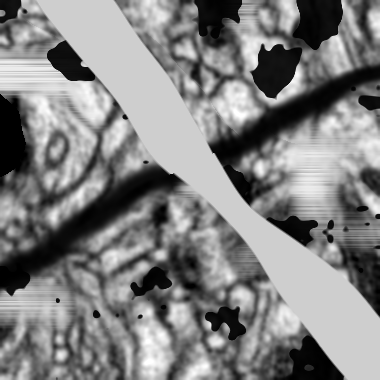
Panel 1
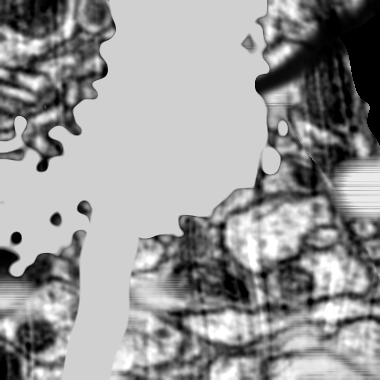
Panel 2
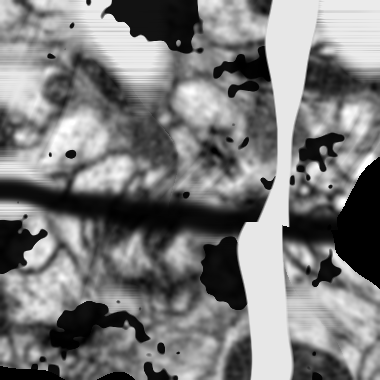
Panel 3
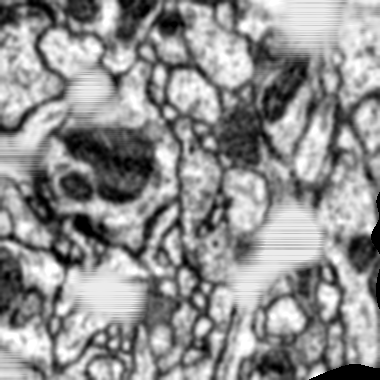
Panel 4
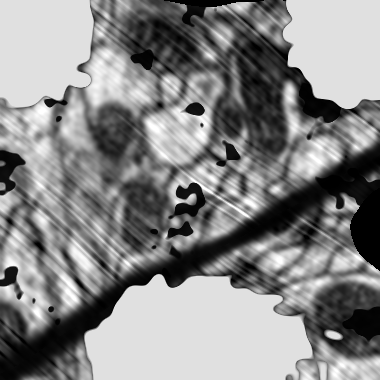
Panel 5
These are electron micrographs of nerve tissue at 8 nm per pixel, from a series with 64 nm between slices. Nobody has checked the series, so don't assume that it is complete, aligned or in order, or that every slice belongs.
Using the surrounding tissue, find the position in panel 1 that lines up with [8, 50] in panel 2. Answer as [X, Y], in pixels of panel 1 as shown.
[37, 329]

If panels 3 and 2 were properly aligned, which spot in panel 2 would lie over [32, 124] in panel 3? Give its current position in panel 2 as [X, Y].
[316, 245]

